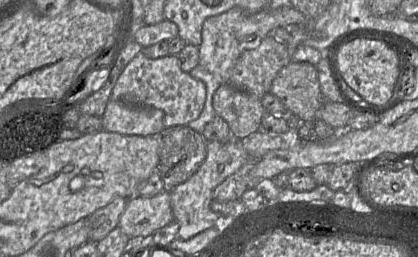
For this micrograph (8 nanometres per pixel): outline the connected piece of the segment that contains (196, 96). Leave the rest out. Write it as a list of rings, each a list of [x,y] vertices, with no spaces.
[[[143,52],[138,53],[120,74],[111,94],[111,100],[133,106],[145,106],[164,112],[165,128],[187,125],[201,114],[205,99],[205,84],[190,73],[184,72],[175,55],[150,59]]]

